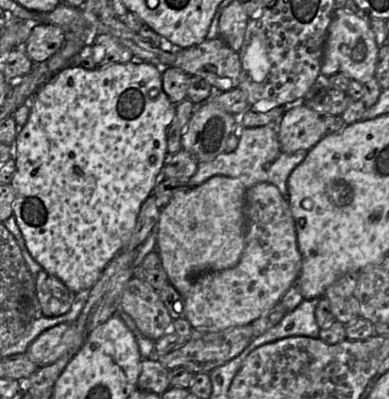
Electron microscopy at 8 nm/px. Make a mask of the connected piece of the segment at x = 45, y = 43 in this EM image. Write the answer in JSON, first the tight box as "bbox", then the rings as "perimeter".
{"bbox":[22,24,65,63],"perimeter":[[[54,24],[34,26],[30,37],[22,47],[34,63],[41,63],[52,57],[63,45],[65,32]]]}

